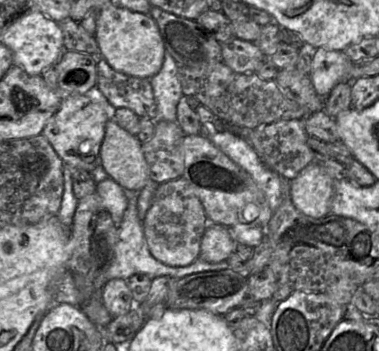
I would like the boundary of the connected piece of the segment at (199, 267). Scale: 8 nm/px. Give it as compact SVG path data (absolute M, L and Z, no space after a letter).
M124 191L126 192L127 197L127 208L125 210L123 220L120 226L118 226L119 236L115 248L115 255L108 269L95 279L93 283L94 290L100 290L101 292L105 284L109 280L116 278L127 280L131 276L136 274L146 275L151 280L159 276L169 276L172 278L181 279L191 274L218 271L229 267L227 261L219 263L209 263L199 257L192 264L184 267L168 266L156 260L149 251L146 239L144 237L142 221L138 217L138 198L140 191Z

